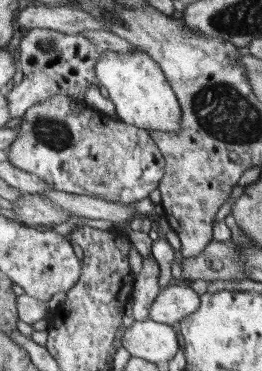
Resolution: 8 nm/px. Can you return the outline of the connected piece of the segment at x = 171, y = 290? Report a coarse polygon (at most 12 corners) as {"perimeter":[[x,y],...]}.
{"perimeter":[[164,287],[148,319],[172,327],[200,309],[190,287]]}

